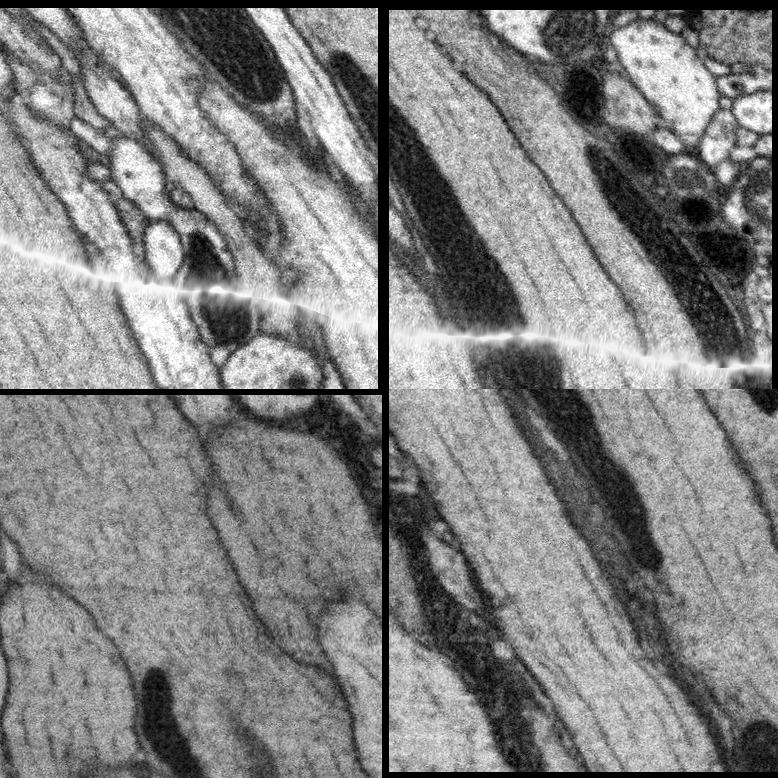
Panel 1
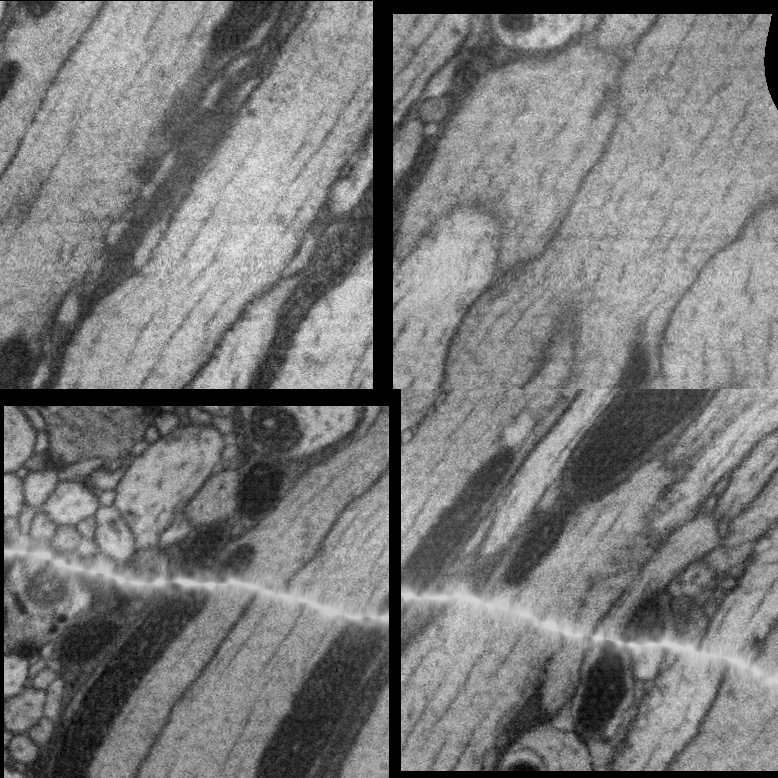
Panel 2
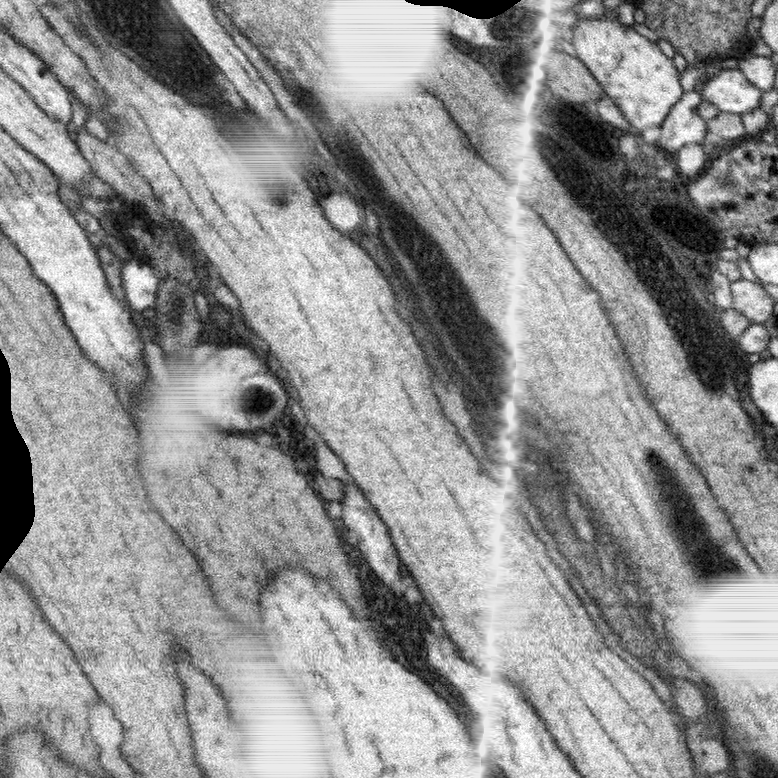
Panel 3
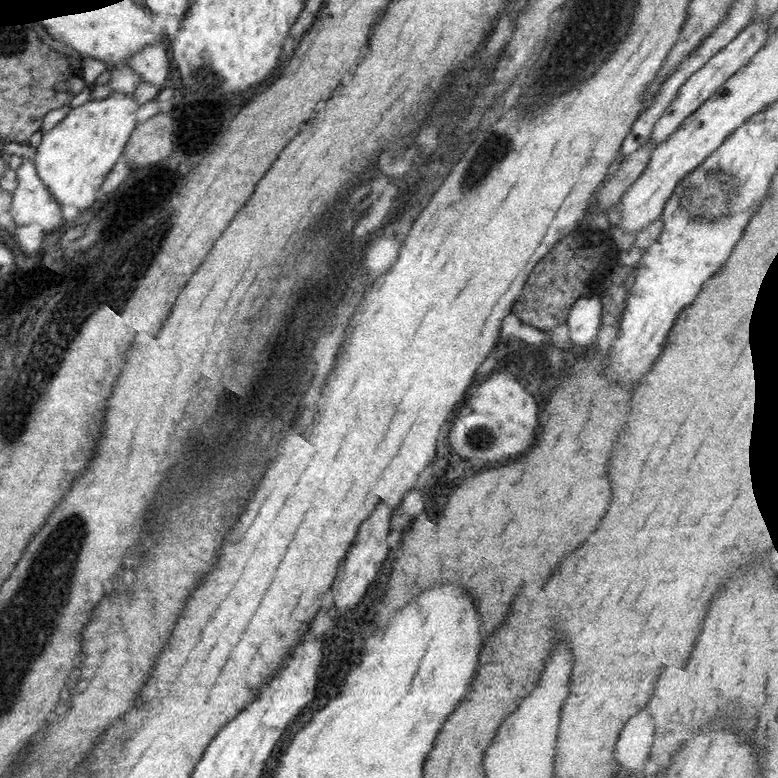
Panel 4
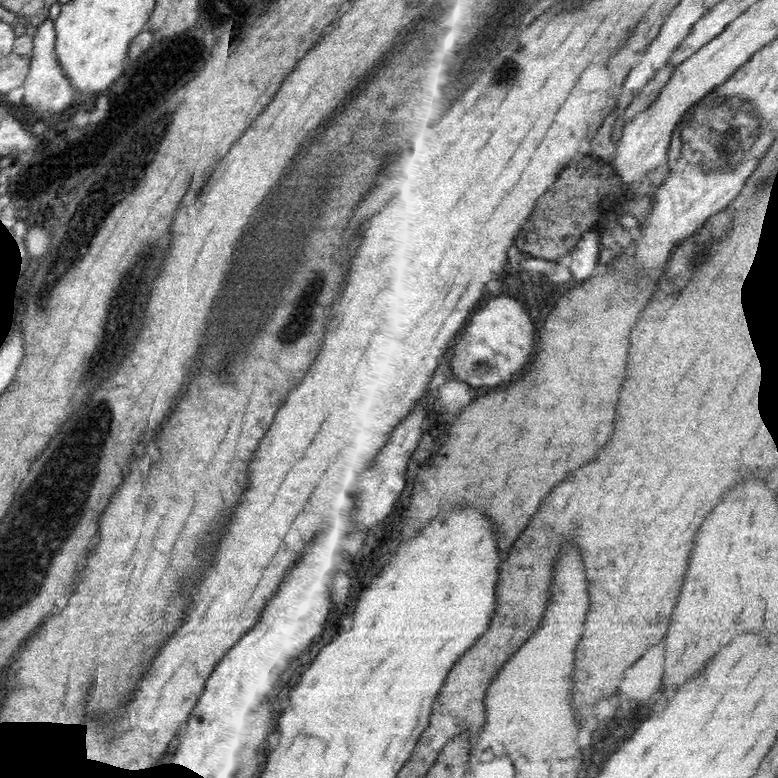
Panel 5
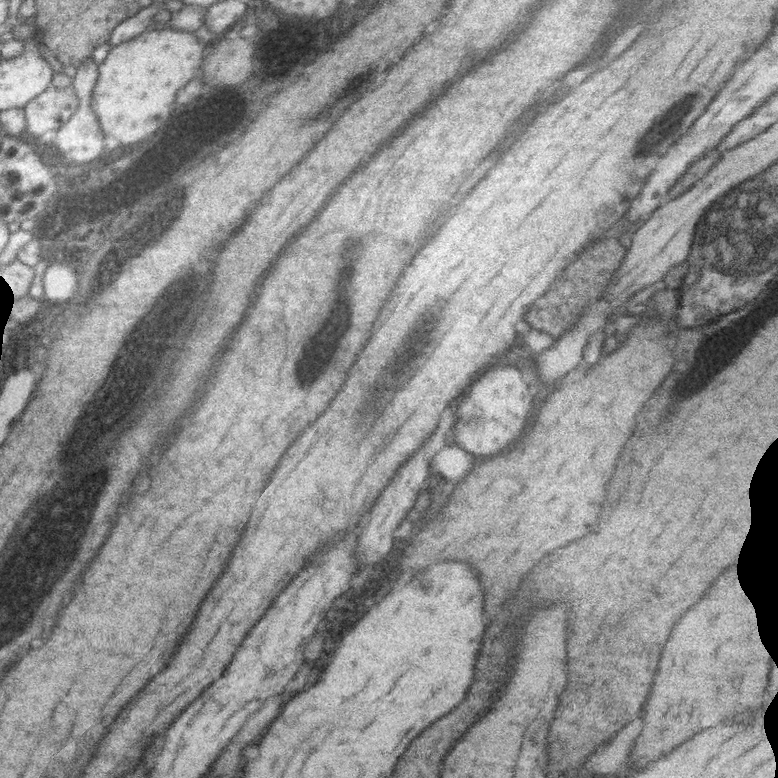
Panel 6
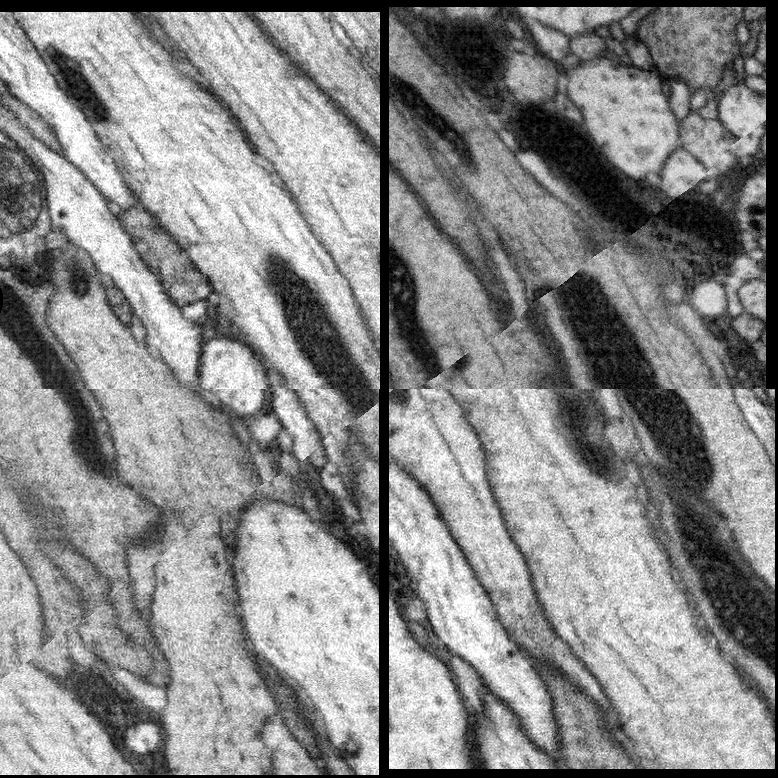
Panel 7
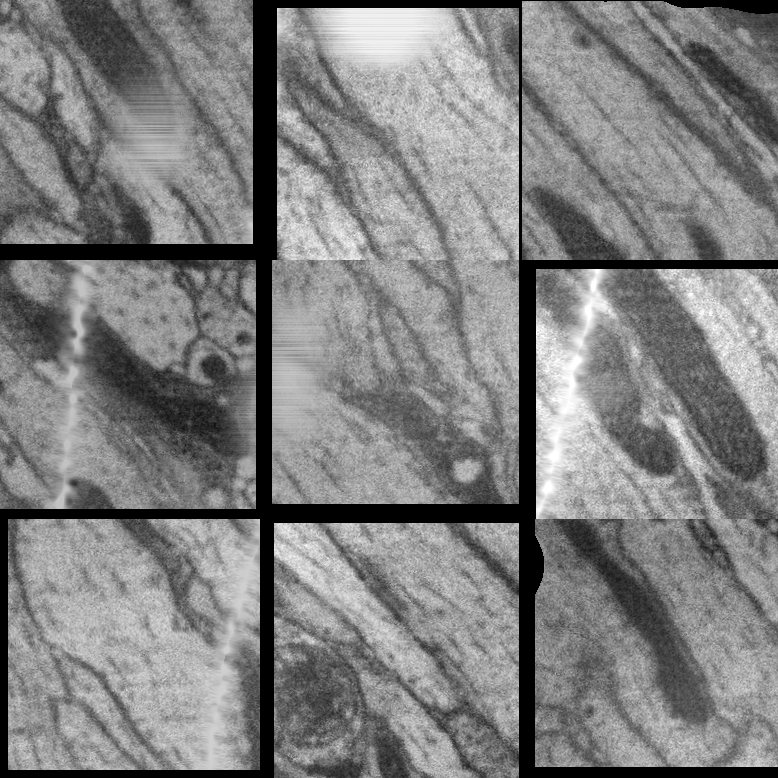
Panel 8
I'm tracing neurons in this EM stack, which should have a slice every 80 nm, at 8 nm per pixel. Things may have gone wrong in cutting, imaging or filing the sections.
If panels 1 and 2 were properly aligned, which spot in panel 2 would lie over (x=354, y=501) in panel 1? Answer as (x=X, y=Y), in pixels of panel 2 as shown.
(x=455, y=135)

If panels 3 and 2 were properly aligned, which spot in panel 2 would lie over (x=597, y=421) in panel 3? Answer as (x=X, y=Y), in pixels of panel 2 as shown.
(x=156, y=37)

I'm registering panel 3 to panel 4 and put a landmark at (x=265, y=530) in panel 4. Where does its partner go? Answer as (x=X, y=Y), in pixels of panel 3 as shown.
(x=461, y=491)

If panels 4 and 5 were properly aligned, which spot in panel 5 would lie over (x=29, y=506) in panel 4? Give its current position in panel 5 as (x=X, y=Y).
(x=56, y=388)

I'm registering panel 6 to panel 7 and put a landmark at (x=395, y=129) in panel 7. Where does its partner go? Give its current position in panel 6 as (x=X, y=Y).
(x=365, y=121)

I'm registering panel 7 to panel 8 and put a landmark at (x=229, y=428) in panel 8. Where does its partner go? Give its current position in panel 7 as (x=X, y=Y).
(x=730, y=227)

